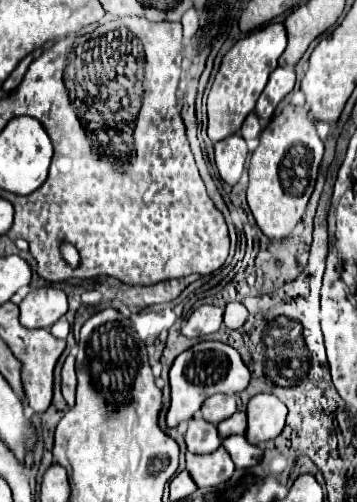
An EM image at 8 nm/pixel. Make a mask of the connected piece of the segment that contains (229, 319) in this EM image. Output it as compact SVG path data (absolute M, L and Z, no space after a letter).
M230 302L224 310L224 326L230 330L242 328L246 318L248 318L248 310L240 302Z

